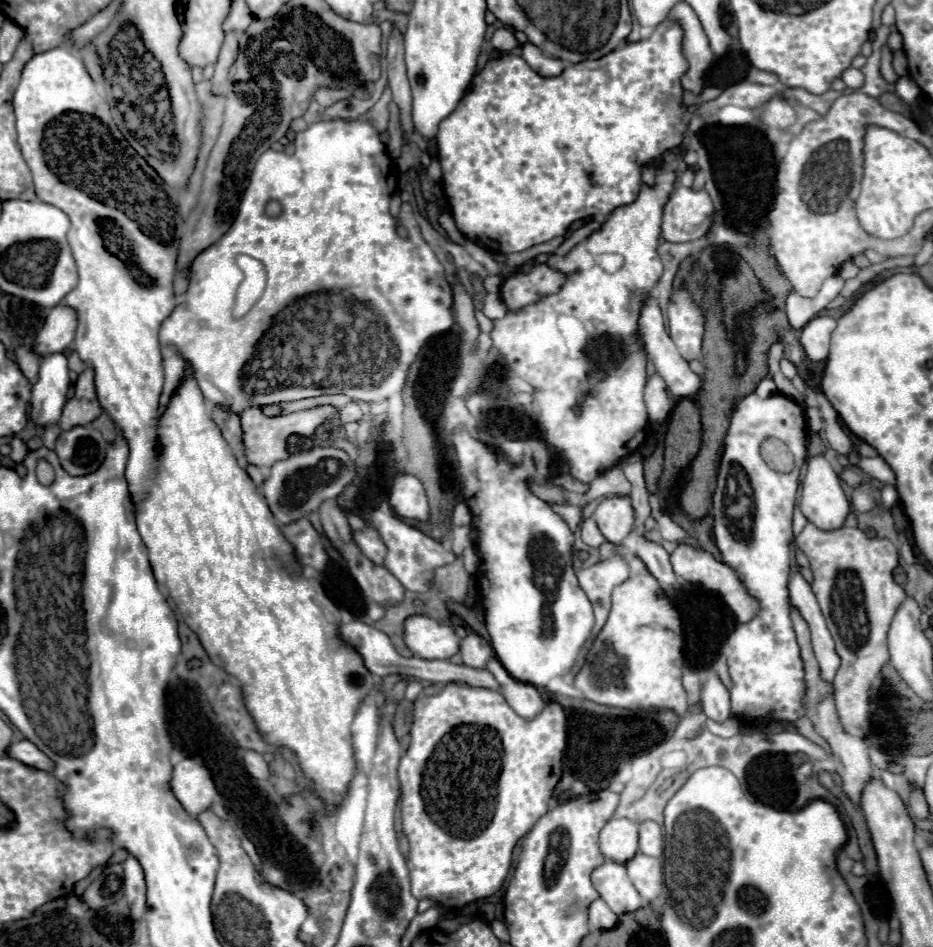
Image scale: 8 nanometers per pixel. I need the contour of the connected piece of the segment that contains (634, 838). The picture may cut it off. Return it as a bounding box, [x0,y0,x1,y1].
[600,819,638,863]

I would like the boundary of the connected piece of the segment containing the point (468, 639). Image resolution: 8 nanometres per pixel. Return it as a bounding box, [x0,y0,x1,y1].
[460,633,494,669]

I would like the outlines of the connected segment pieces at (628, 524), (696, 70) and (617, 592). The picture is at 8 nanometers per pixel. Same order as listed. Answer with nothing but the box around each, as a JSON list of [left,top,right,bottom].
[[590,497,634,547],[668,1,714,93],[574,575,690,719]]

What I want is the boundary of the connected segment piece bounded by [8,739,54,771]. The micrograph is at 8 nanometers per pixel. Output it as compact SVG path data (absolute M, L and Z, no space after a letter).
M16 741L8 747L8 755L42 771L52 771L54 763L52 759L48 759L48 755L44 755L32 741Z

